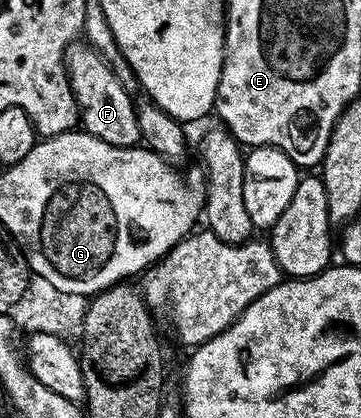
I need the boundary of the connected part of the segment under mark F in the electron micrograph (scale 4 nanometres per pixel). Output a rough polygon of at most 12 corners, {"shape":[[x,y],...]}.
{"shape":[[86,42],[67,48],[82,131],[133,148],[136,101]]}

